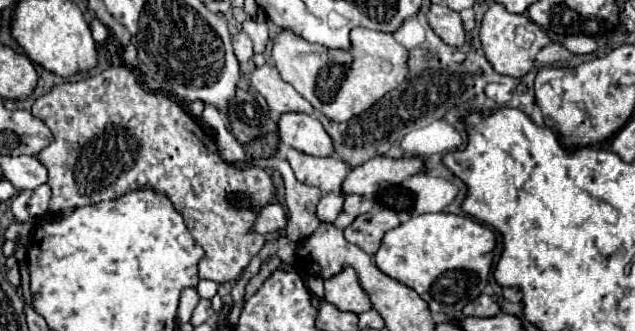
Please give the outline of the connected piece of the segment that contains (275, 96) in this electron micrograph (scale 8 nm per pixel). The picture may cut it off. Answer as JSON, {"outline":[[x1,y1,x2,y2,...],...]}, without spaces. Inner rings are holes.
{"outline":[[271,65,257,67,251,73,251,85,253,89,265,97,269,109,277,115,287,111,299,111,299,113,313,113,313,107,309,101,305,101,289,83,285,83,277,69]]}

